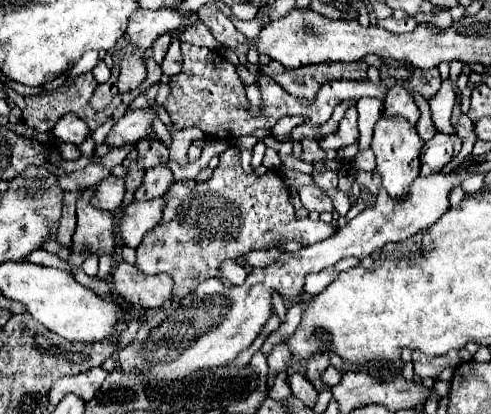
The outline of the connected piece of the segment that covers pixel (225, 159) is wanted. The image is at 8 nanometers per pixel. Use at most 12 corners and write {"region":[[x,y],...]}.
{"region":[[236,147],[204,183],[168,193],[136,249],[184,297],[218,265],[336,229],[298,219],[274,173]]}

